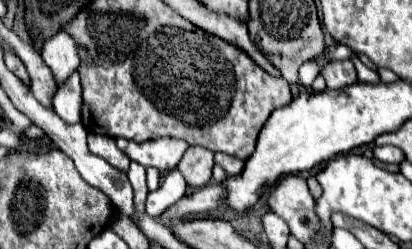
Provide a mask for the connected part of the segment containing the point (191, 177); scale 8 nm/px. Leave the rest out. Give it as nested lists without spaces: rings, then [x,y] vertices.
[[[191,146],[179,162],[179,172],[183,174],[187,186],[201,188],[209,182],[213,164],[213,152],[201,146]]]

